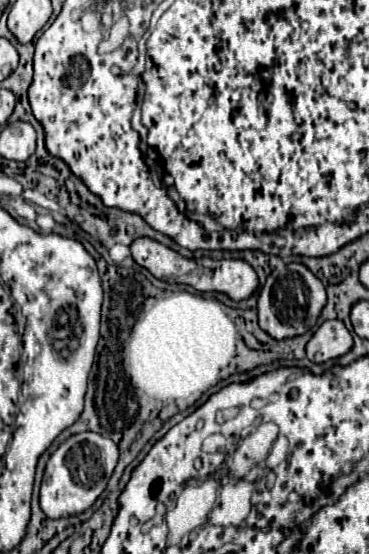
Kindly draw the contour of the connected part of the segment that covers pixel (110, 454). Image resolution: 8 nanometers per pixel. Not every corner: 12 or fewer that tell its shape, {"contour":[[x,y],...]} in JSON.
{"contour":[[97,432],[69,436],[41,480],[41,510],[87,510],[119,460]]}

